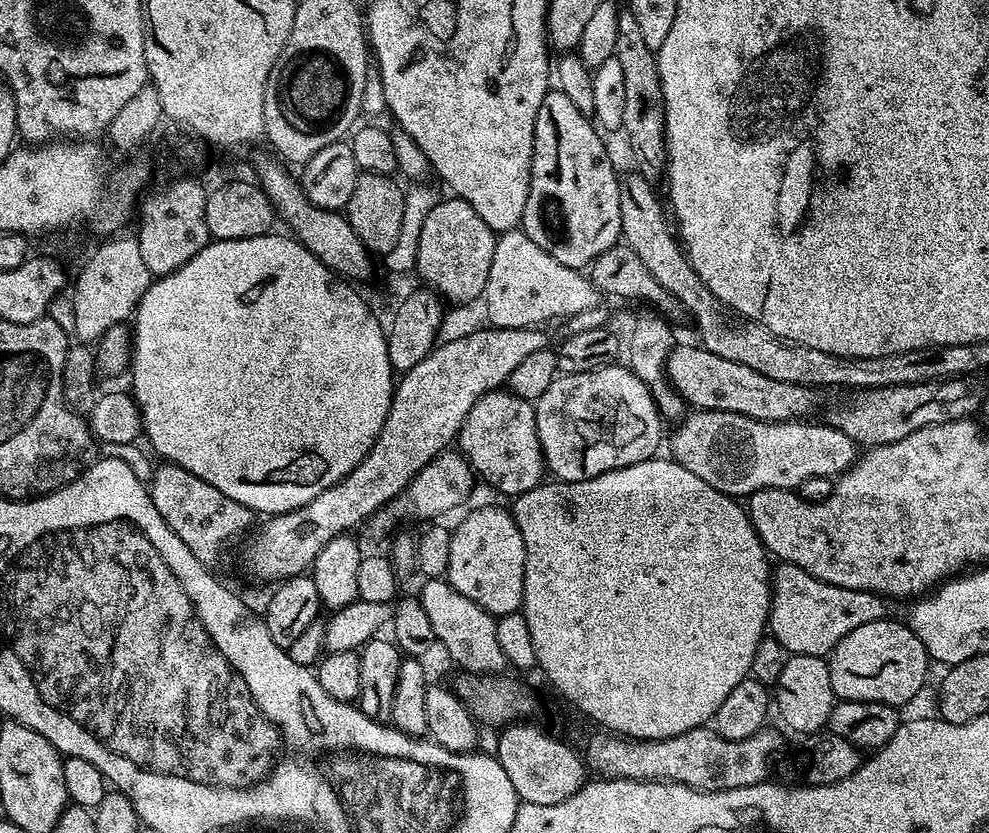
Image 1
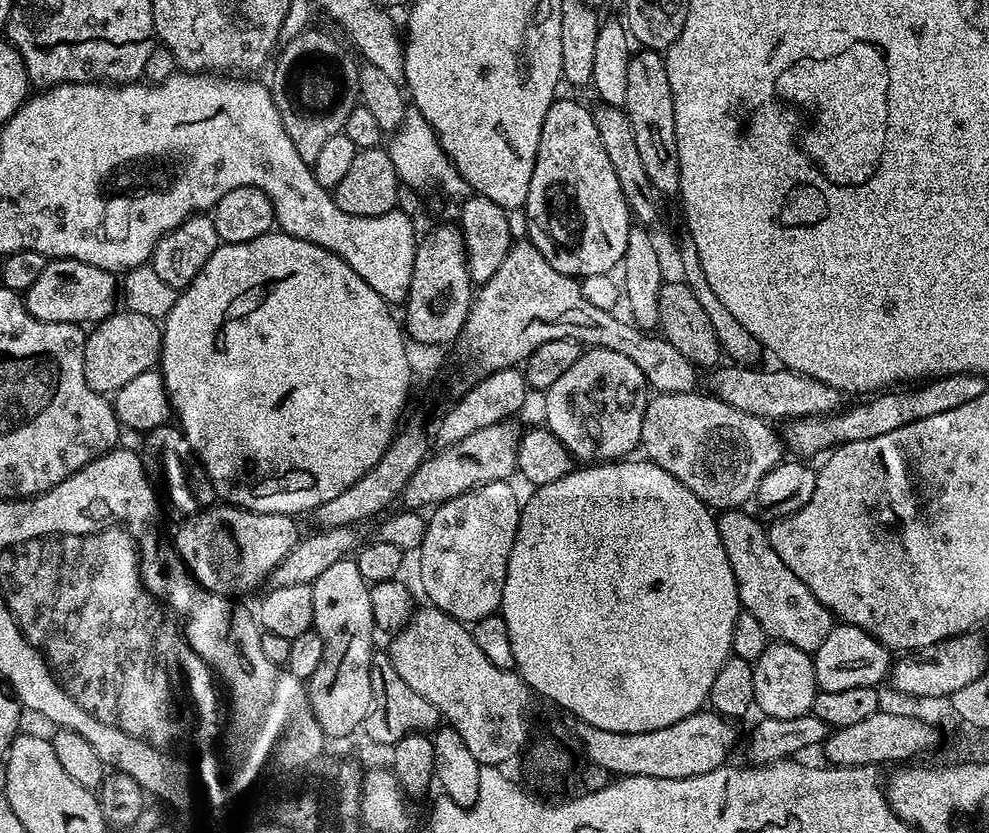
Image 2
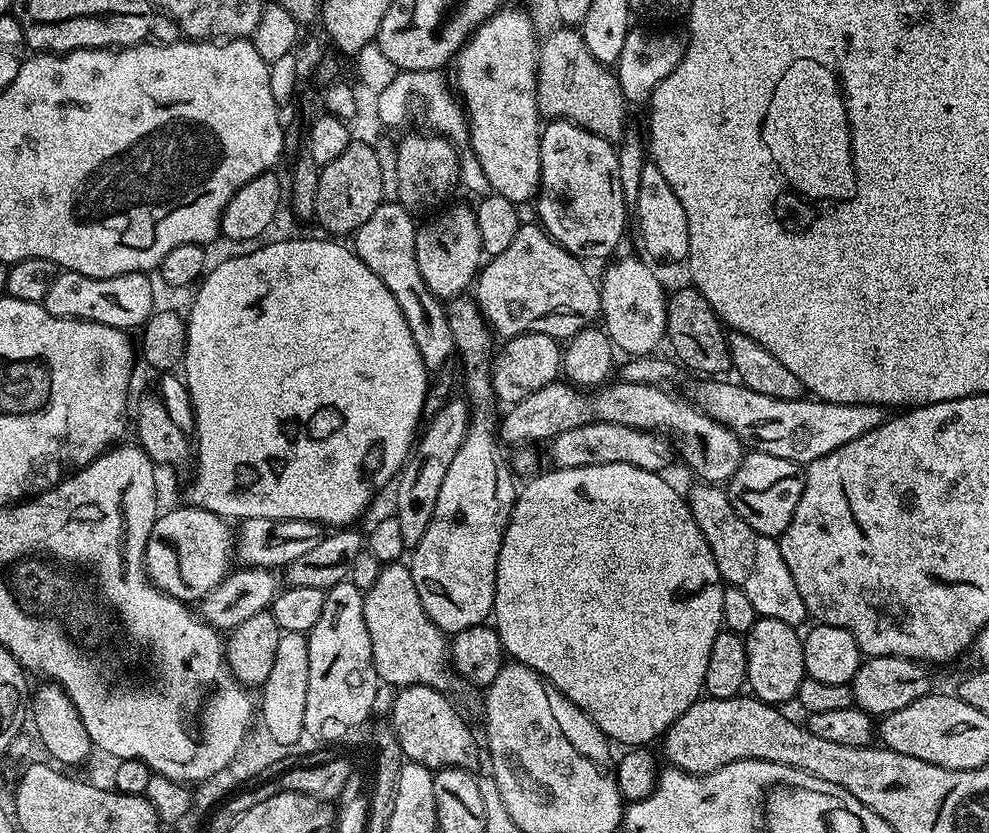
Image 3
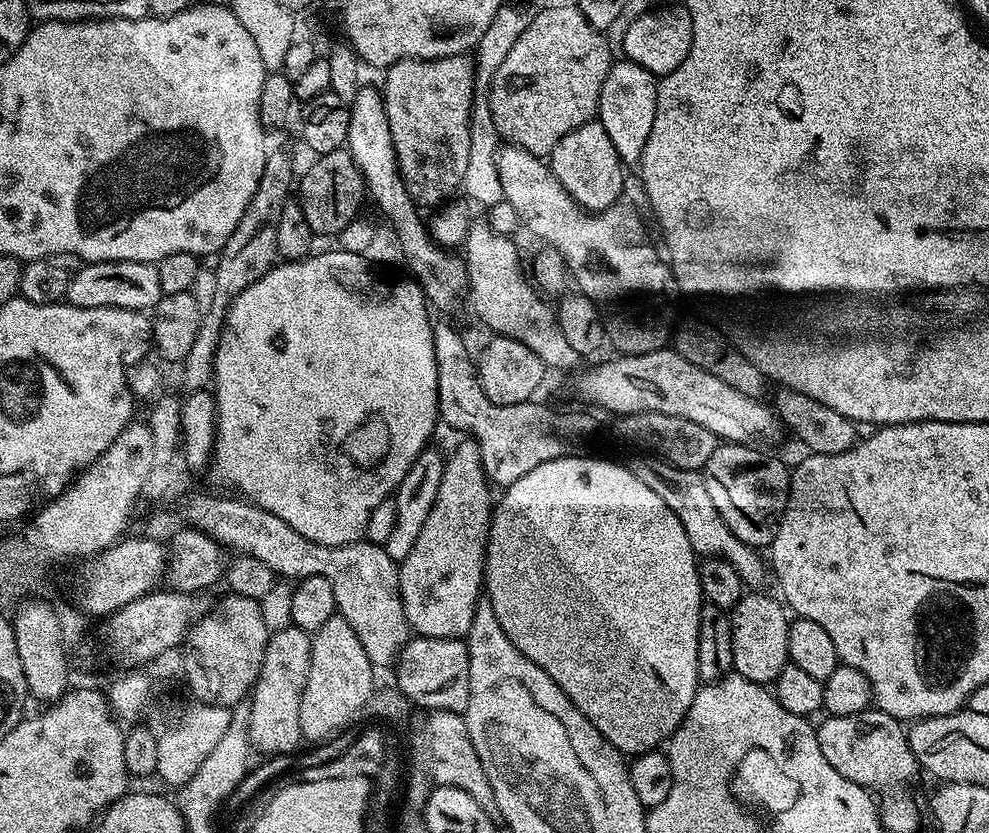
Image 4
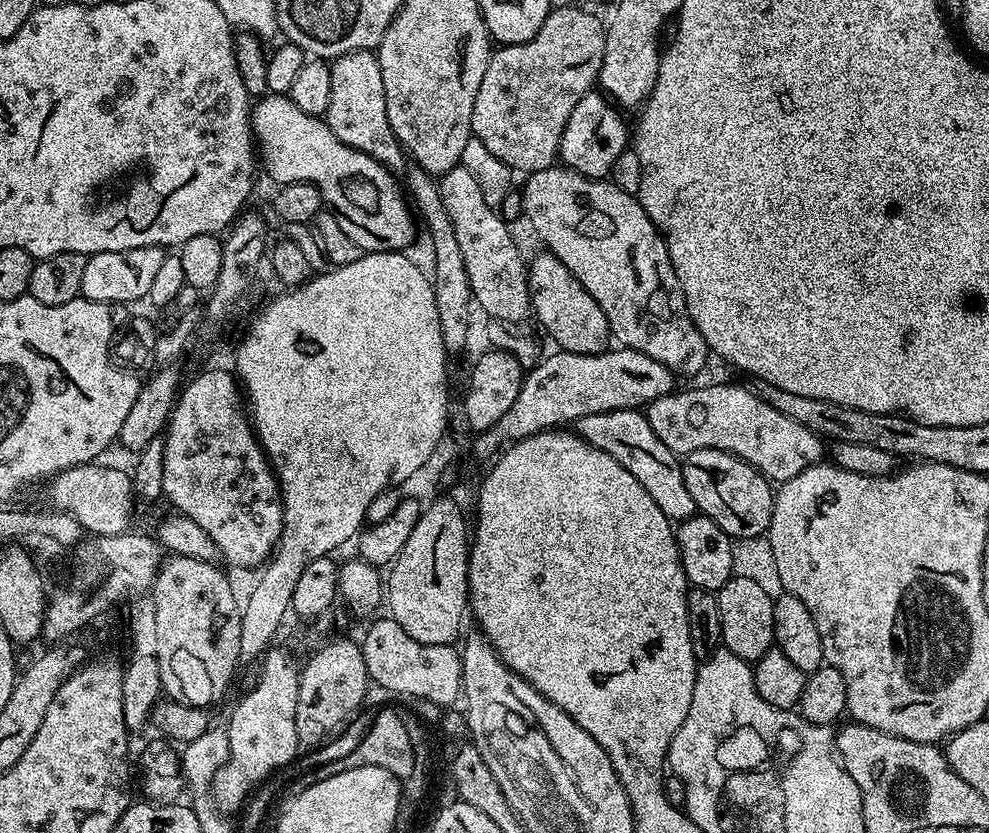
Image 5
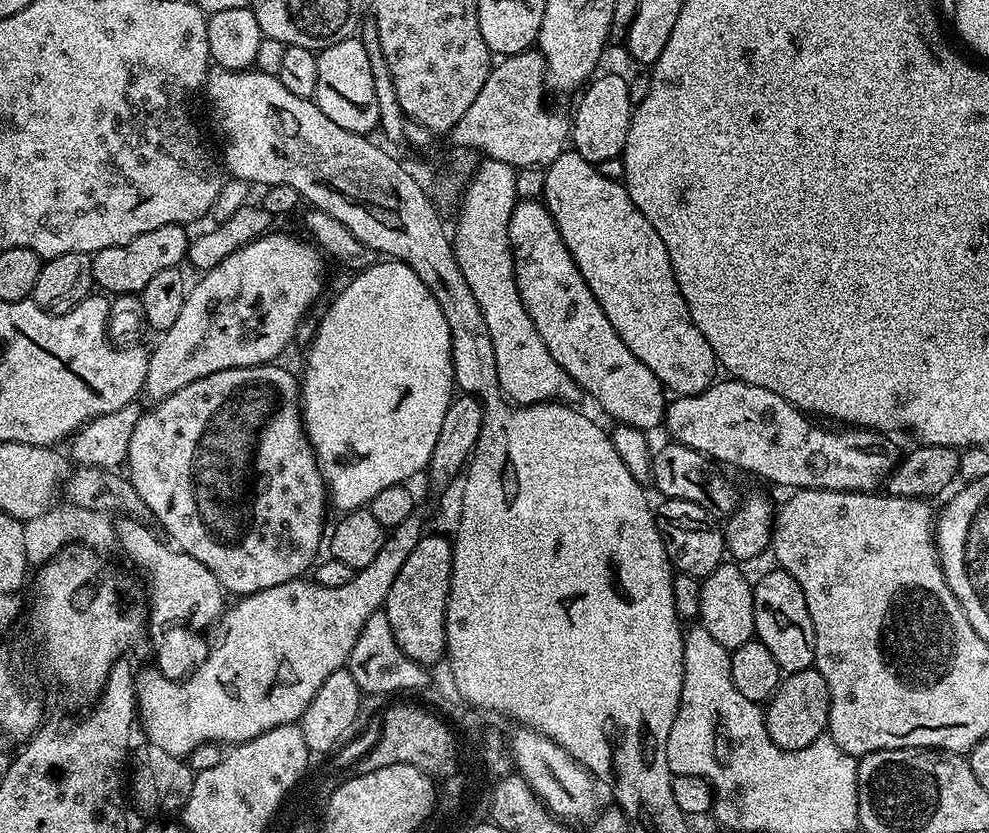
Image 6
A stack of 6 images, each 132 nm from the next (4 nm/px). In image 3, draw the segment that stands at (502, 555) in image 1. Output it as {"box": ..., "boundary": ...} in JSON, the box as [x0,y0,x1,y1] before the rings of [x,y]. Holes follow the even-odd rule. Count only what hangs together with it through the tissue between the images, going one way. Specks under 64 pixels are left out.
{"box":[410,295,518,634],"boundary":[[[471,295],[449,299],[446,311],[456,343],[455,355],[458,360],[460,356],[464,366],[463,395],[470,409],[468,429],[450,470],[446,470],[434,518],[422,534],[422,542],[411,549],[410,567],[430,622],[445,634],[455,634],[483,624],[493,615],[496,559],[508,519],[518,504],[518,487],[512,481],[514,472],[506,456],[504,460],[505,449],[498,439],[498,401],[492,385],[494,334]]]}

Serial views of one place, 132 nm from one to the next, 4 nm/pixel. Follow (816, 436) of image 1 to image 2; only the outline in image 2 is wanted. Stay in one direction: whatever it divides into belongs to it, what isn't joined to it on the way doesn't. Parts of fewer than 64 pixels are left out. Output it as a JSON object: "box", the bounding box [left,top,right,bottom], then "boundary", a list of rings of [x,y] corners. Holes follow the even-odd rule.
{"box":[640,391,786,510],"boundary":[[[703,391],[694,392],[661,392],[653,395],[648,401],[644,417],[642,418],[642,434],[640,435],[640,448],[643,455],[652,463],[656,464],[662,470],[666,470],[670,474],[674,474],[674,478],[678,478],[678,482],[682,482],[682,486],[686,486],[694,494],[698,494],[698,498],[702,503],[707,504],[713,510],[740,510],[745,507],[747,500],[751,501],[755,497],[758,486],[762,482],[762,478],[766,478],[766,474],[770,474],[770,470],[774,470],[774,466],[778,466],[785,459],[786,449],[781,433],[771,428],[773,426],[767,419],[760,419],[752,416],[750,413],[744,413],[742,410],[735,409],[732,405],[719,400],[718,397],[711,394],[702,394]]]}

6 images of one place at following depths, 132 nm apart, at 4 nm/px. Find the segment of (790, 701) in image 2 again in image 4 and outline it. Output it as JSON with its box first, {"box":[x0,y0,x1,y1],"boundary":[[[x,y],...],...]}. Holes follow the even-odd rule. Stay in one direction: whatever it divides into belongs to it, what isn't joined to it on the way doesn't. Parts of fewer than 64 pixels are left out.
{"box":[730,590,790,686],"boundary":[[[752,590],[741,595],[740,601],[730,610],[732,666],[735,675],[755,684],[768,686],[776,681],[778,674],[782,674],[784,667],[790,663],[788,659],[790,616],[785,605],[775,595],[763,596],[762,593],[760,590]]]}

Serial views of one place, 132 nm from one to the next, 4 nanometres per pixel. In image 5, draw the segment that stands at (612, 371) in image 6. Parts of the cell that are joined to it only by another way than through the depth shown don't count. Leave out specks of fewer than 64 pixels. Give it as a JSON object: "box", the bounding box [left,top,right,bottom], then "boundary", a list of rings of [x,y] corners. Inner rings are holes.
{"box":[527,250,610,356],"boundary":[[[547,250],[541,251],[541,253],[541,256],[534,257],[527,265],[531,315],[548,331],[548,336],[556,343],[557,349],[574,354],[594,354],[597,356],[600,352],[605,351],[610,344],[608,319],[606,314],[602,314],[602,306],[598,306],[598,302],[594,302],[594,298],[590,298],[588,291],[582,286],[582,282],[578,282],[578,278],[574,278],[574,274],[570,274],[570,270],[566,270],[566,266],[562,266],[562,262],[557,256]]]}

